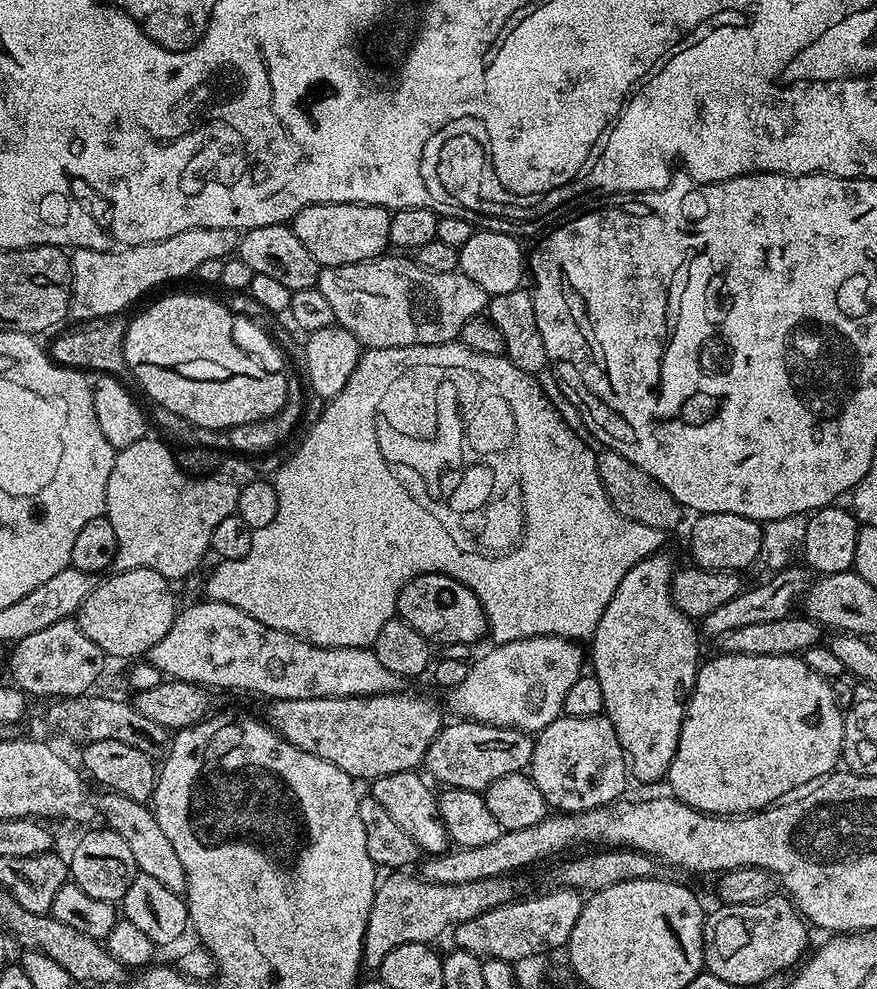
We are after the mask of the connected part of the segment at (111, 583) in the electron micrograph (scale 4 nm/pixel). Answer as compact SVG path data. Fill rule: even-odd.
M128 568L125 572L113 571L105 575L94 590L94 594L90 594L90 598L86 598L86 602L82 602L80 607L78 623L82 634L86 634L90 642L98 645L104 651L105 657L117 656L120 660L128 660L127 662L147 657L152 647L157 642L162 642L162 637L166 634L166 630L170 630L176 617L178 603L176 604L172 588L173 585L162 574L158 574L158 570L149 568Z

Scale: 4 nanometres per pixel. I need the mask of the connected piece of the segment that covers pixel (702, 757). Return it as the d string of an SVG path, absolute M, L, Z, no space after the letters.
M720 654L717 657L717 660L705 659L699 665L696 673L696 685L693 686L686 701L686 711L680 727L678 746L672 764L668 767L666 777L666 784L672 787L669 788L671 795L681 800L683 804L697 808L700 812L718 816L735 816L759 812L762 808L771 808L773 804L783 801L789 794L795 793L813 782L819 782L825 776L837 771L844 751L844 712L834 702L832 684L829 681L806 667L803 659L792 654L787 656L729 656Z

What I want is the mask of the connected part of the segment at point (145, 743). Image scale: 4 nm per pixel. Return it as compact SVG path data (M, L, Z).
M85 694L57 699L48 708L48 720L64 736L69 736L77 746L90 742L126 742L126 746L134 746L134 750L142 750L142 754L160 758L170 747L169 729L158 726L151 718L146 718L136 709L135 703L124 700L111 700L108 696Z

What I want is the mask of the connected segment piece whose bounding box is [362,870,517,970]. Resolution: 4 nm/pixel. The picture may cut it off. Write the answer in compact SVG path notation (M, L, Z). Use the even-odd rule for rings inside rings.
M403 871L393 872L396 873L386 877L385 880L383 877L376 886L376 897L372 903L364 935L362 964L365 969L379 969L382 958L398 946L406 946L410 942L432 944L443 934L444 928L451 929L486 910L494 910L509 903L517 895L511 879L502 876L465 884L439 884L416 874L403 876L400 873Z

